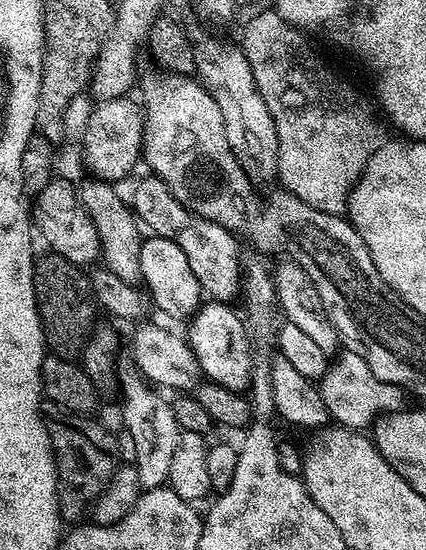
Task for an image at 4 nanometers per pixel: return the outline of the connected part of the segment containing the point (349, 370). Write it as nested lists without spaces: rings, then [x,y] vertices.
[[[347,351],[341,352],[329,364],[323,377],[319,378],[318,388],[328,408],[329,418],[335,424],[343,425],[345,429],[367,430],[367,425],[369,428],[375,418],[385,413],[395,413],[406,405],[405,390],[378,379],[378,375],[370,371],[370,363],[366,363],[362,355]]]

